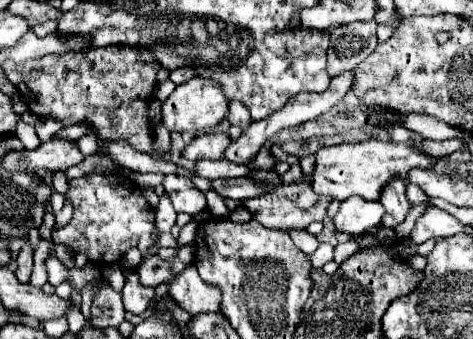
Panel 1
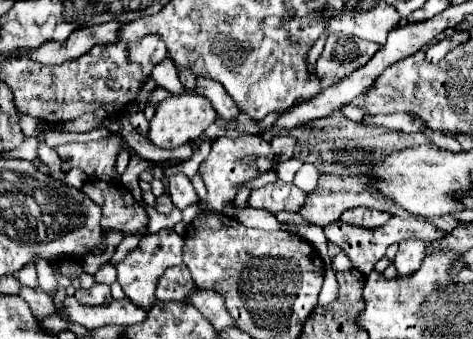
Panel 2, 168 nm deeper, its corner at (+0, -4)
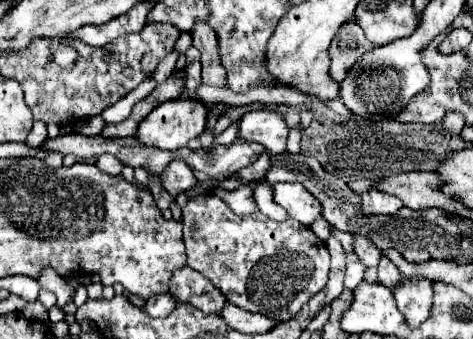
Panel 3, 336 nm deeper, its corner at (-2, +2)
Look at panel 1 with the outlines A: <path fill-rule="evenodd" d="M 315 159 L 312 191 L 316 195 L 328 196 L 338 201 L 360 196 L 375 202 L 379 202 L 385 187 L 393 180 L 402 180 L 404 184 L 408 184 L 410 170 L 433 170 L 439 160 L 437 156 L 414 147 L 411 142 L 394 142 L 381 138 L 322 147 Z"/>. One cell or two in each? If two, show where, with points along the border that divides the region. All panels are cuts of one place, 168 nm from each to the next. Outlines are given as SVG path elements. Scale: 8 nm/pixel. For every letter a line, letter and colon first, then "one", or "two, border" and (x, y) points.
A: one

